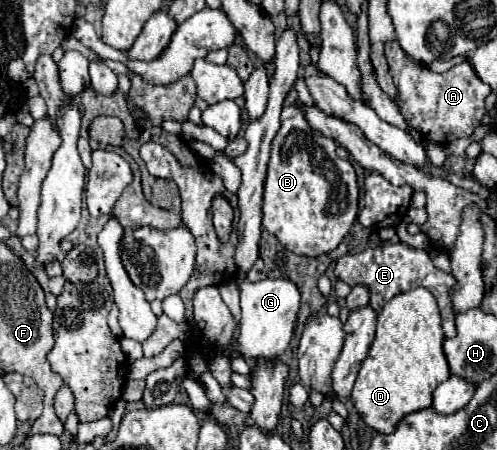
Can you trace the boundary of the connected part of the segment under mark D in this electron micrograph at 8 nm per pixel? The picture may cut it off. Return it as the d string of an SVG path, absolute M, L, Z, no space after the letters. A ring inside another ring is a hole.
M427 288L397 294L383 306L377 316L375 340L367 358L361 362L353 386L355 408L369 428L381 434L393 434L401 418L431 406L433 390L451 376L443 354L443 340L441 314Z

